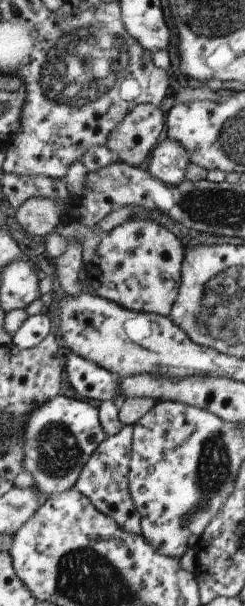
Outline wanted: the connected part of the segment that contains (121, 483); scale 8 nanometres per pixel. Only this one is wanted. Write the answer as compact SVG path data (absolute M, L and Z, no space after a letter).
M123 424L116 435L107 437L92 453L90 459L80 471L75 488L85 495L98 511L112 518L124 531L138 535L140 533L140 515L136 511L129 490L129 461L132 453L133 425Z

